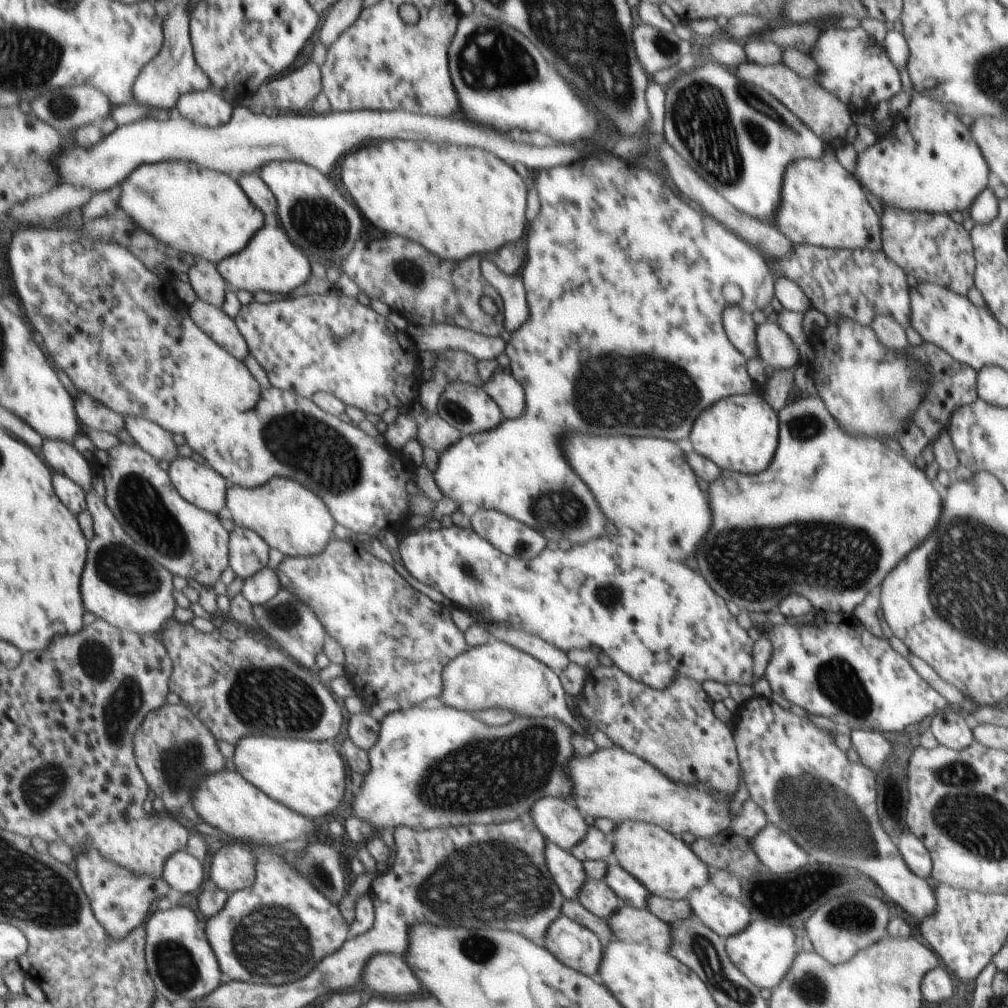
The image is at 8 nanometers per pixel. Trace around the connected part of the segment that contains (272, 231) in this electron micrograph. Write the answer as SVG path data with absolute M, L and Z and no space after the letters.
M270 216L268 220L264 228L255 234L240 253L224 258L218 263L218 269L221 276L237 290L247 290L252 294L259 290L273 294L288 294L309 280L309 276L312 275L311 260L289 240L275 216Z

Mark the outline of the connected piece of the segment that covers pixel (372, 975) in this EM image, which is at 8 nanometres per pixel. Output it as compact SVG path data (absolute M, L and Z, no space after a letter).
M377 953L369 957L360 980L371 990L387 996L415 994L420 984L413 970L395 953Z

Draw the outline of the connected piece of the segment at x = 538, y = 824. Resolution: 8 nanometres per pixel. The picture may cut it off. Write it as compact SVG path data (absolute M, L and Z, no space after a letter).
M543 797L535 802L528 810L526 819L533 823L533 826L542 834L547 842L561 847L563 850L571 851L572 846L577 845L585 838L585 830L588 830L581 818L581 813L572 802L565 798Z

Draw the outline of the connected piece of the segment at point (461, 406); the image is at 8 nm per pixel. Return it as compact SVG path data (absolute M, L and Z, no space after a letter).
M453 381L444 388L436 414L462 435L495 429L504 420L497 404L481 387L462 381Z

